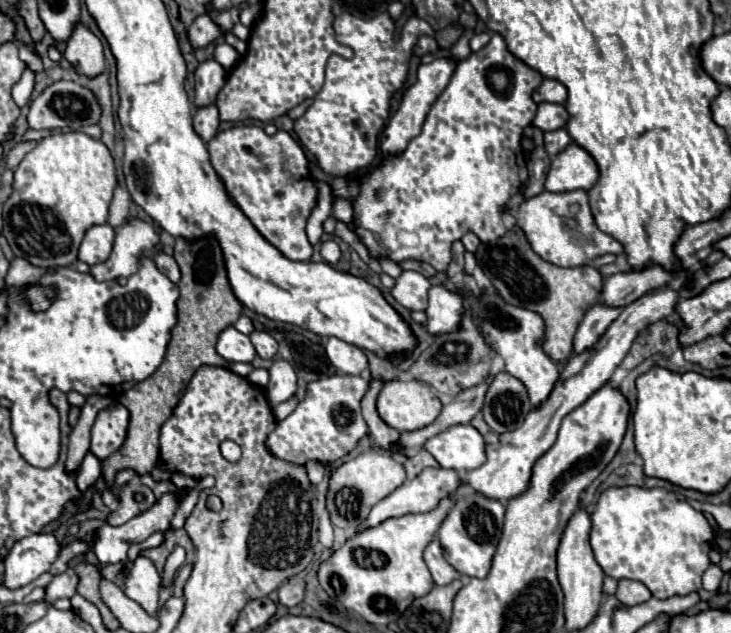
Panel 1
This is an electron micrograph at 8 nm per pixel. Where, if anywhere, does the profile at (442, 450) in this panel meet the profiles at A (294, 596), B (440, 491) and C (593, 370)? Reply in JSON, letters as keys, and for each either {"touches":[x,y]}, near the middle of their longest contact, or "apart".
{"A":"apart","B":{"touches":[449,468]},"C":{"touches":[478,466]}}

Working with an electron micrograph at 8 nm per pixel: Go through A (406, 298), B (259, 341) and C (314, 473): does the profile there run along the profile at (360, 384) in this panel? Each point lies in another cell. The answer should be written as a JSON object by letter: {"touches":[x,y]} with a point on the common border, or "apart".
{"A":"apart","B":"apart","C":{"touches":[316,461]}}

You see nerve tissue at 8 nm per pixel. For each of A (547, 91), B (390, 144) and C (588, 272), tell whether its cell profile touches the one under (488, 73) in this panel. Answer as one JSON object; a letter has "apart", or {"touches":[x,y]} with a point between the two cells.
{"A":{"touches":[534,90]},"B":{"touches":[425,115]},"C":{"touches":[496,239]}}

